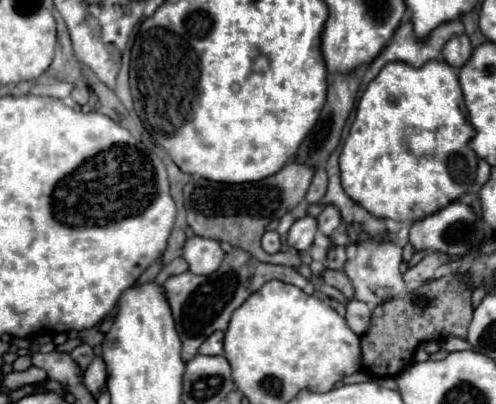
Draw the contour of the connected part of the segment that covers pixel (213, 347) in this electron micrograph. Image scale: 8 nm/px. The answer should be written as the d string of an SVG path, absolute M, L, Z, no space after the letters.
M214 331L198 349L198 353L202 355L222 355L222 339L224 333L222 331Z

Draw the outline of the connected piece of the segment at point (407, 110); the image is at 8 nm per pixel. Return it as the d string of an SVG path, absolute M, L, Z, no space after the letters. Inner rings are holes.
M442 59L426 61L422 67L412 67L404 61L386 63L378 77L366 87L356 109L356 119L344 141L340 153L342 187L346 195L350 195L374 217L388 217L394 221L418 221L464 195L474 183L478 157L468 145L472 135L474 129L466 119L462 89L458 87L458 75L452 65ZM420 131L436 133L436 151L432 155L414 155L406 147L406 135Z

